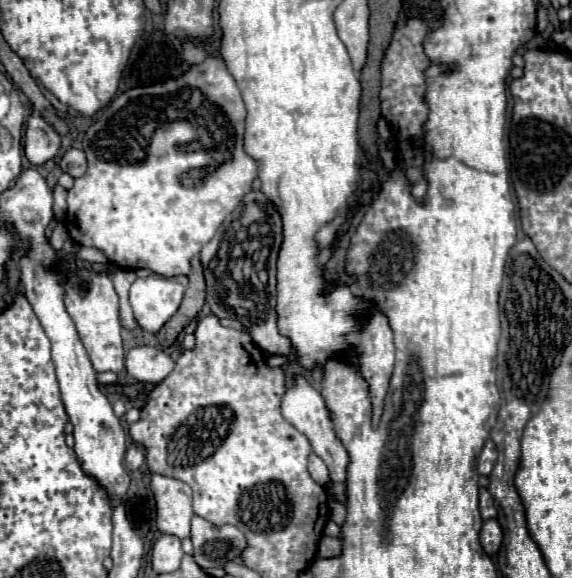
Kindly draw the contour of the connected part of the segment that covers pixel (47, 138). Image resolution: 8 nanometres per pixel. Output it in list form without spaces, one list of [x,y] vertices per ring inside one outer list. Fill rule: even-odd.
[[[34,113],[28,119],[24,133],[24,155],[30,165],[44,165],[54,159],[60,151],[60,135],[38,115]]]

